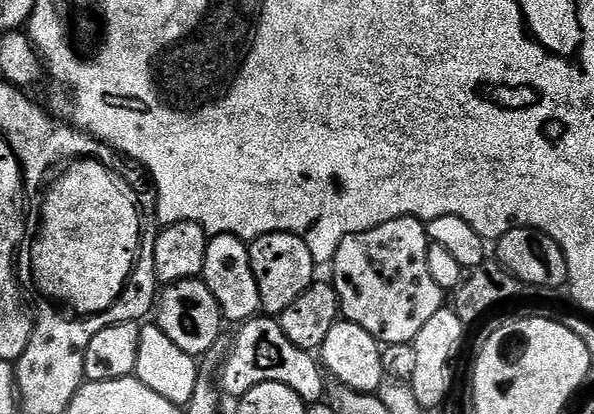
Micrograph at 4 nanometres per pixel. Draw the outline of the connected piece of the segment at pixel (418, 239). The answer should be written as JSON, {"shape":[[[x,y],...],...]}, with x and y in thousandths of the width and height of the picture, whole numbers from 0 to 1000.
{"shape":[[[668,524],[614,563],[594,563],[581,572],[581,582],[574,582],[564,614],[561,652],[564,652],[561,681],[576,768],[594,785],[608,785],[614,804],[621,804],[645,833],[697,831],[702,804],[709,804],[714,785],[729,768],[729,756],[736,756],[749,737],[749,708],[722,662],[719,541],[710,529]]]}

